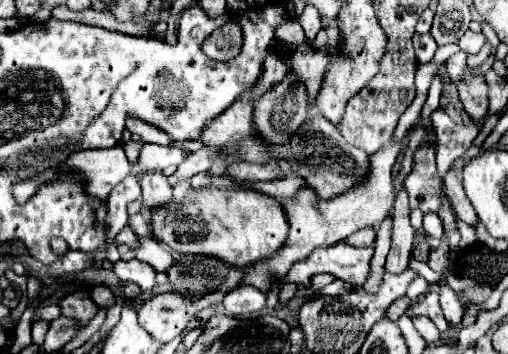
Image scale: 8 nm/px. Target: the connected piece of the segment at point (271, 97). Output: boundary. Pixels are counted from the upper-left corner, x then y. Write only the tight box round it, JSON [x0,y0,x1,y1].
[254,70,308,148]

